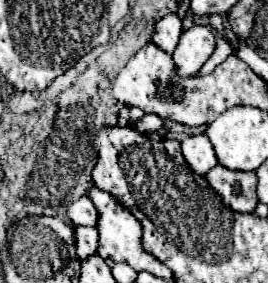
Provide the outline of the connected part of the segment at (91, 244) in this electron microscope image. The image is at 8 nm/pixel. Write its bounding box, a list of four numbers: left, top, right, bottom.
[76,226,98,260]

